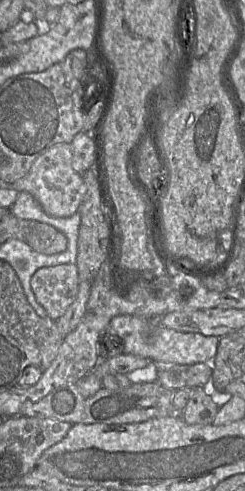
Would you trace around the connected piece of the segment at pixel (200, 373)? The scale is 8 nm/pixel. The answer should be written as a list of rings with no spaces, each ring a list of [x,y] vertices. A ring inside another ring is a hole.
[[[211,363],[169,365],[159,367],[156,382],[165,388],[180,390],[189,387],[203,387],[211,381],[212,375],[213,367]]]

